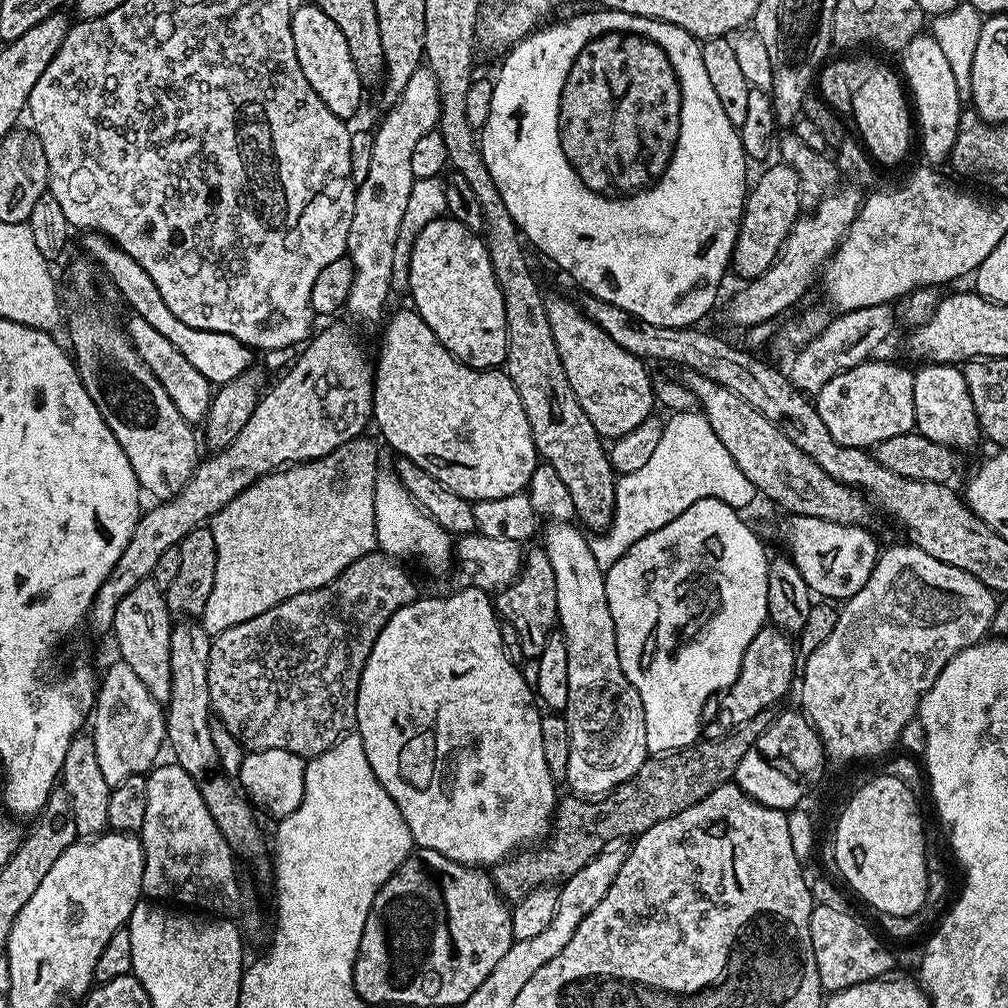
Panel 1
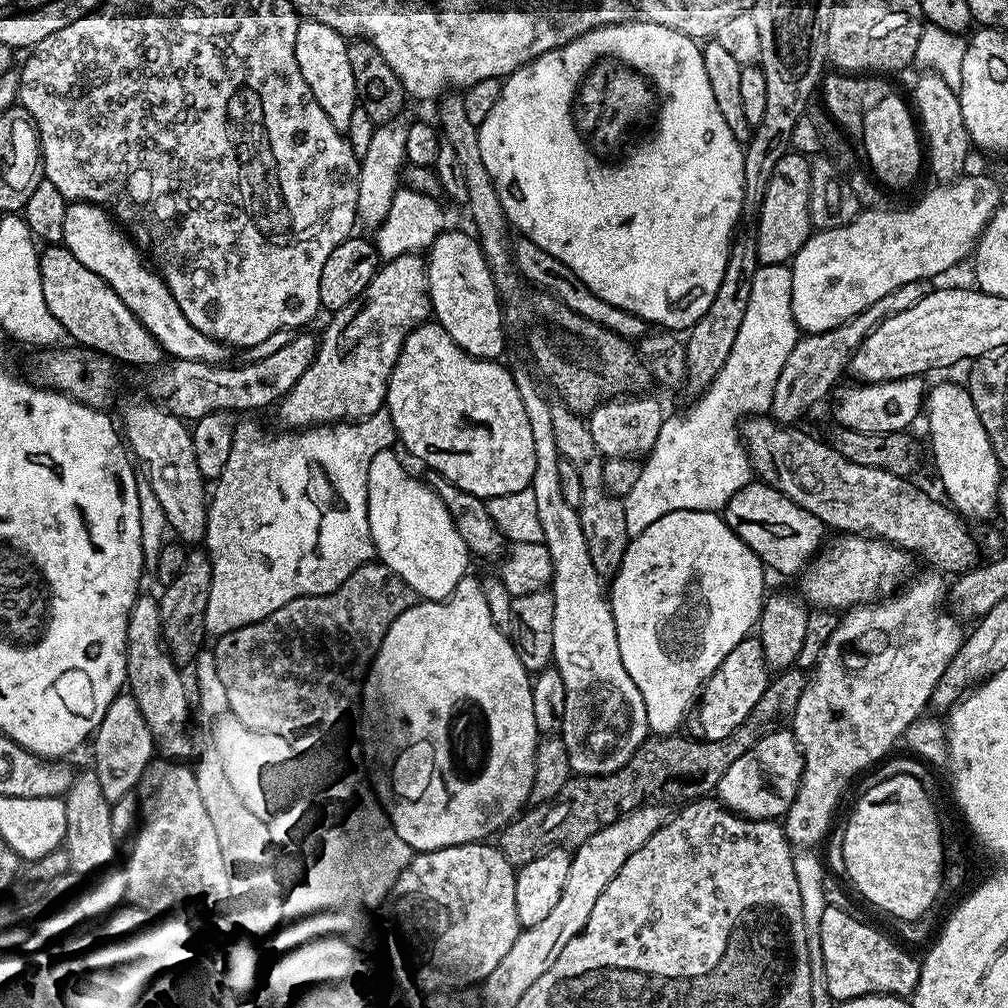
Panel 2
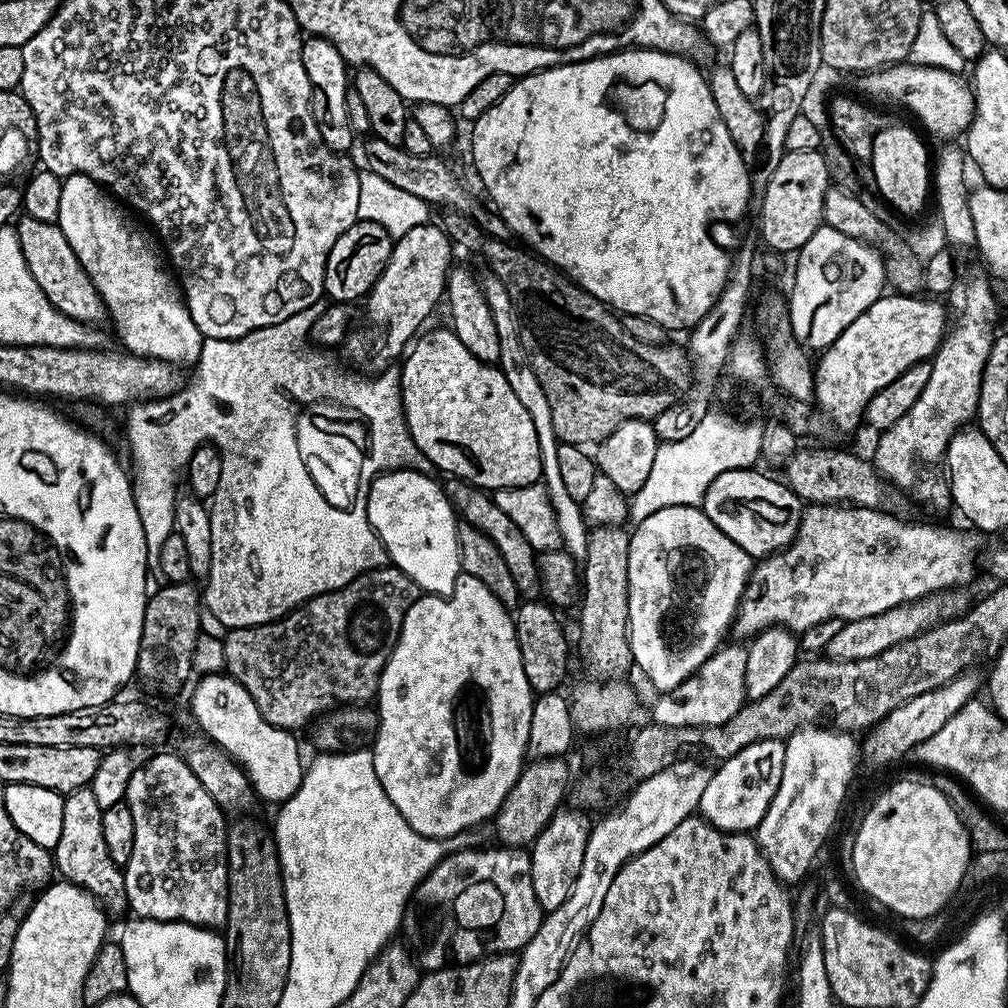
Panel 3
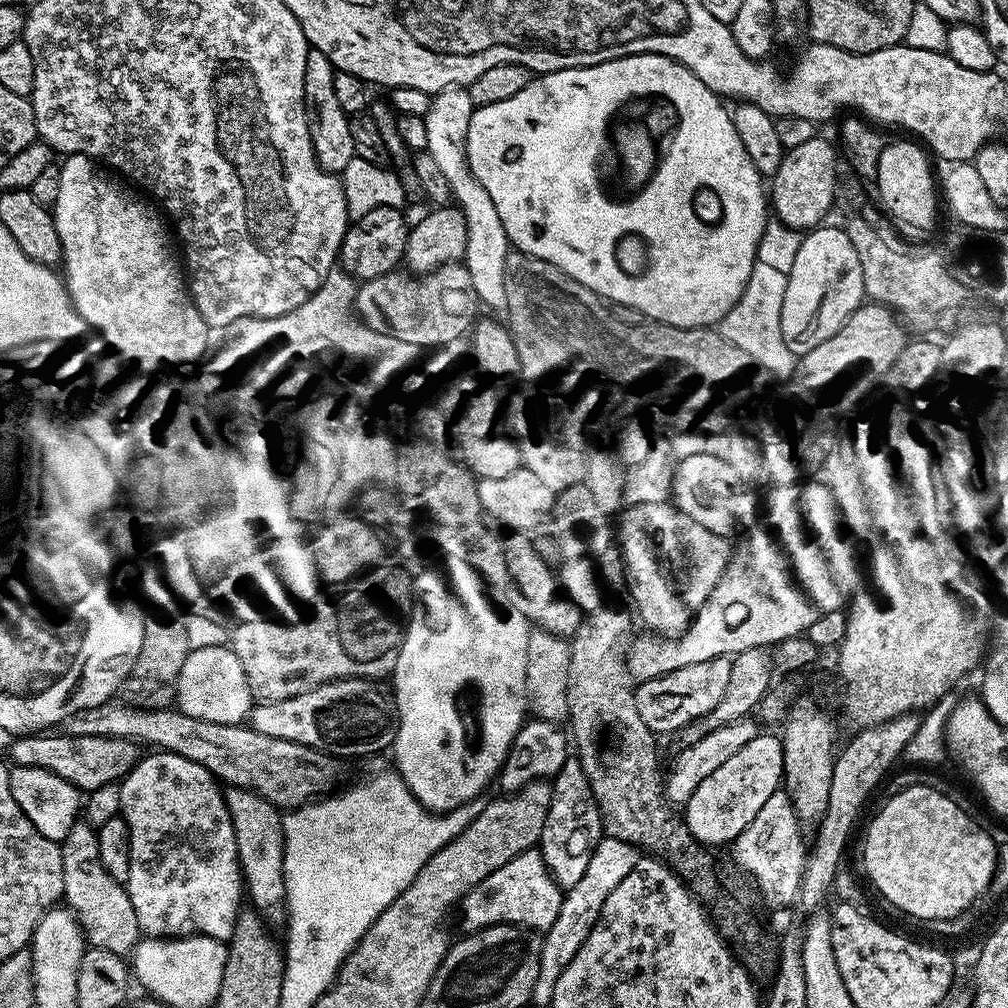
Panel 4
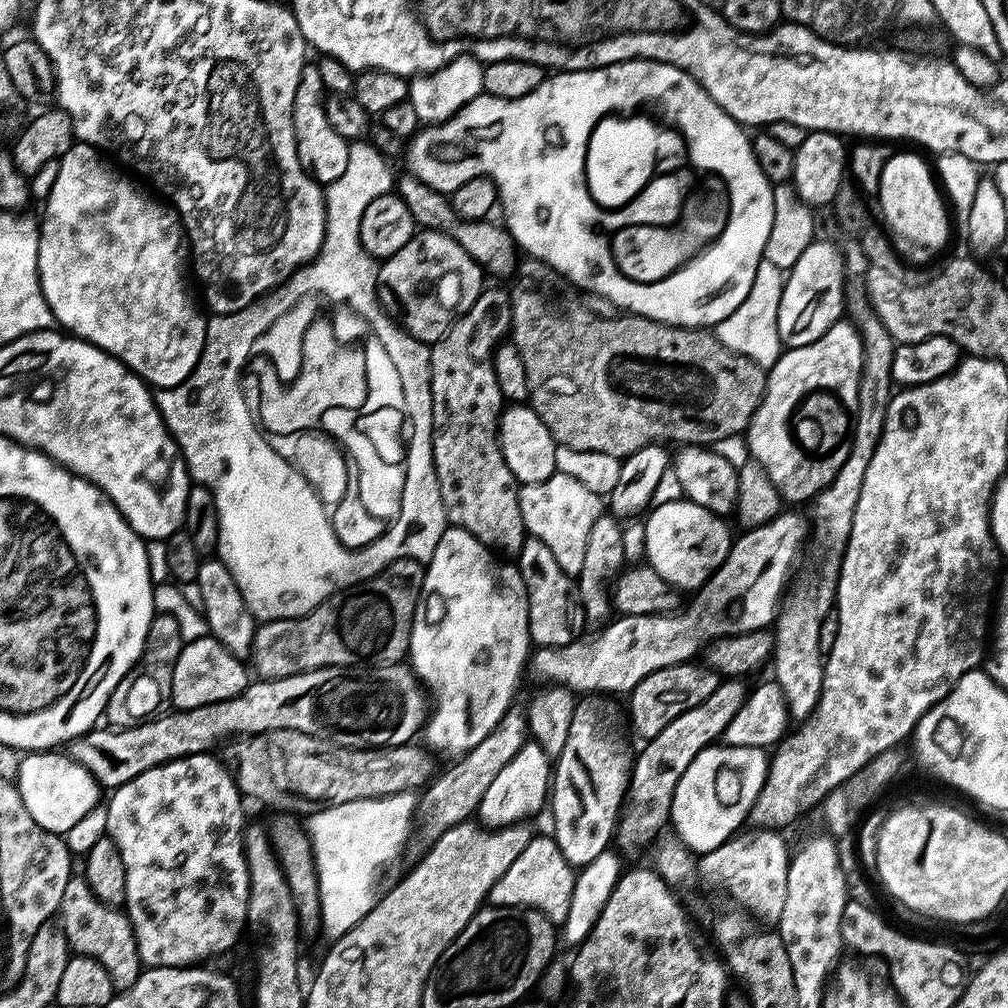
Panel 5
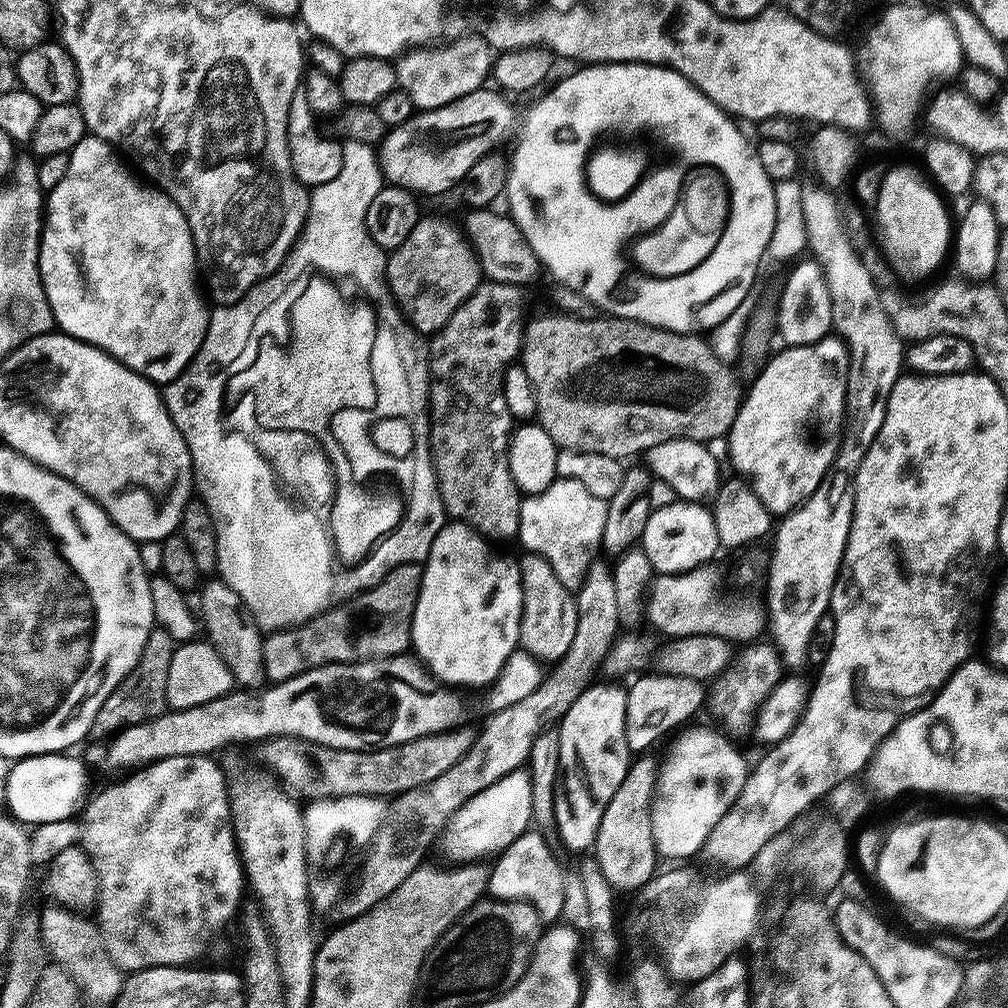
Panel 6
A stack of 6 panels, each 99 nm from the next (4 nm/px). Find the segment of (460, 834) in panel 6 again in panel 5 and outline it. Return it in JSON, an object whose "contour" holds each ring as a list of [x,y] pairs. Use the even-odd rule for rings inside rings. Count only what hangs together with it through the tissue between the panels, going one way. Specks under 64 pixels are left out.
{"contour":[[[525,742],[487,787],[478,809],[479,823],[485,828],[505,828],[535,817],[549,799],[553,771],[553,761],[542,750],[542,746]]]}

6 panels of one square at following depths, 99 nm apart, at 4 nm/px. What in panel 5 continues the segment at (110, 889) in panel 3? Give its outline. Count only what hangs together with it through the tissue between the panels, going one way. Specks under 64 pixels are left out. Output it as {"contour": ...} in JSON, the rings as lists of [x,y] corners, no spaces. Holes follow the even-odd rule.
{"contour":[[[74,874],[66,882],[66,891],[62,894],[58,924],[64,930],[69,953],[98,965],[113,997],[130,994],[132,985],[136,984],[140,977],[140,963],[138,958],[134,958],[130,940],[132,924],[128,921],[127,911],[102,903],[94,894],[94,890],[90,890],[83,875]]]}

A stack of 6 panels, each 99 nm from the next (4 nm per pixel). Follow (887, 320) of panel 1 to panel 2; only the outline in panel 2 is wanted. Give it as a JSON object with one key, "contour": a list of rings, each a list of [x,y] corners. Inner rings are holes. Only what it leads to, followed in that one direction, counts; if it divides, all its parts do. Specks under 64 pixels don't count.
{"contour":[[[918,279],[916,282],[908,282],[900,286],[897,290],[892,290],[886,297],[880,298],[874,306],[868,307],[866,310],[860,312],[854,317],[845,322],[840,327],[836,327],[832,331],[807,333],[796,341],[794,349],[790,352],[786,363],[782,366],[782,371],[775,382],[774,398],[771,399],[771,406],[769,408],[769,415],[778,424],[787,424],[789,426],[795,425],[797,420],[808,408],[818,403],[820,400],[824,401],[831,395],[835,386],[839,383],[838,378],[841,376],[843,370],[849,367],[853,354],[856,353],[858,346],[862,341],[877,327],[877,325],[888,316],[894,313],[901,312],[902,310],[910,309],[911,306],[916,305],[927,294],[933,290],[934,284],[932,280]]]}

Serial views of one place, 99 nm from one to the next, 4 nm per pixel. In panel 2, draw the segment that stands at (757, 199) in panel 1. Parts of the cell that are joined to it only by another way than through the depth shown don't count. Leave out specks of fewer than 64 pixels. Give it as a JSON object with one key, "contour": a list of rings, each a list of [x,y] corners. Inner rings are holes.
{"contour":[[[789,150],[778,159],[777,166],[766,187],[765,200],[760,206],[760,217],[757,222],[757,258],[760,264],[788,264],[798,254],[813,226],[808,213],[810,206],[811,166],[809,157]]]}

